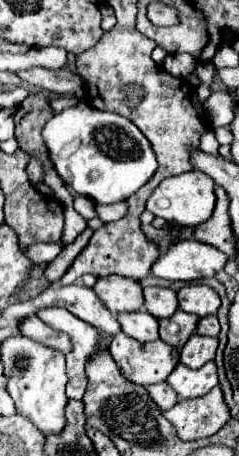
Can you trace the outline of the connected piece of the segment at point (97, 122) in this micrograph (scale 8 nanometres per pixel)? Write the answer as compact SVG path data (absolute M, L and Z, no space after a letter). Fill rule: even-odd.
M85 102L55 114L43 128L43 140L63 182L97 204L127 200L151 180L159 166L149 140L131 120L97 110Z

